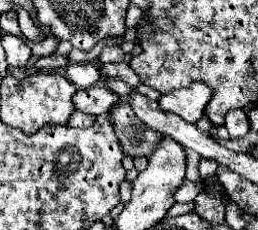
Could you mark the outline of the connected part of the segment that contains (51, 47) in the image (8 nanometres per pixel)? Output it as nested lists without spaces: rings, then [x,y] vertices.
[[[40,27],[40,31],[44,31],[46,39],[40,41],[40,43],[30,41],[30,49],[32,49],[32,55],[36,55],[36,57],[48,57],[48,55],[52,55],[56,51],[58,41],[54,41],[54,37],[50,35],[50,31],[46,27]]]

